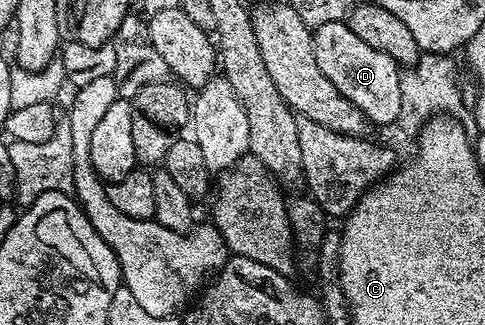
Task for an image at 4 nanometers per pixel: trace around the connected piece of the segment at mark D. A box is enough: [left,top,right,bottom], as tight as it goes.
[312,22,402,125]

